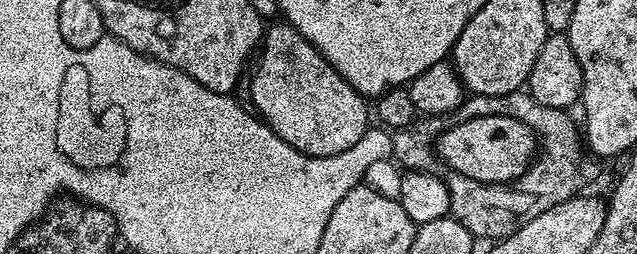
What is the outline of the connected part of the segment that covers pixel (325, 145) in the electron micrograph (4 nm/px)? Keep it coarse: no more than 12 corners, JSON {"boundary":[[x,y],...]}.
{"boundary":[[287,22],[268,25],[249,92],[306,156],[371,127],[366,97]]}

